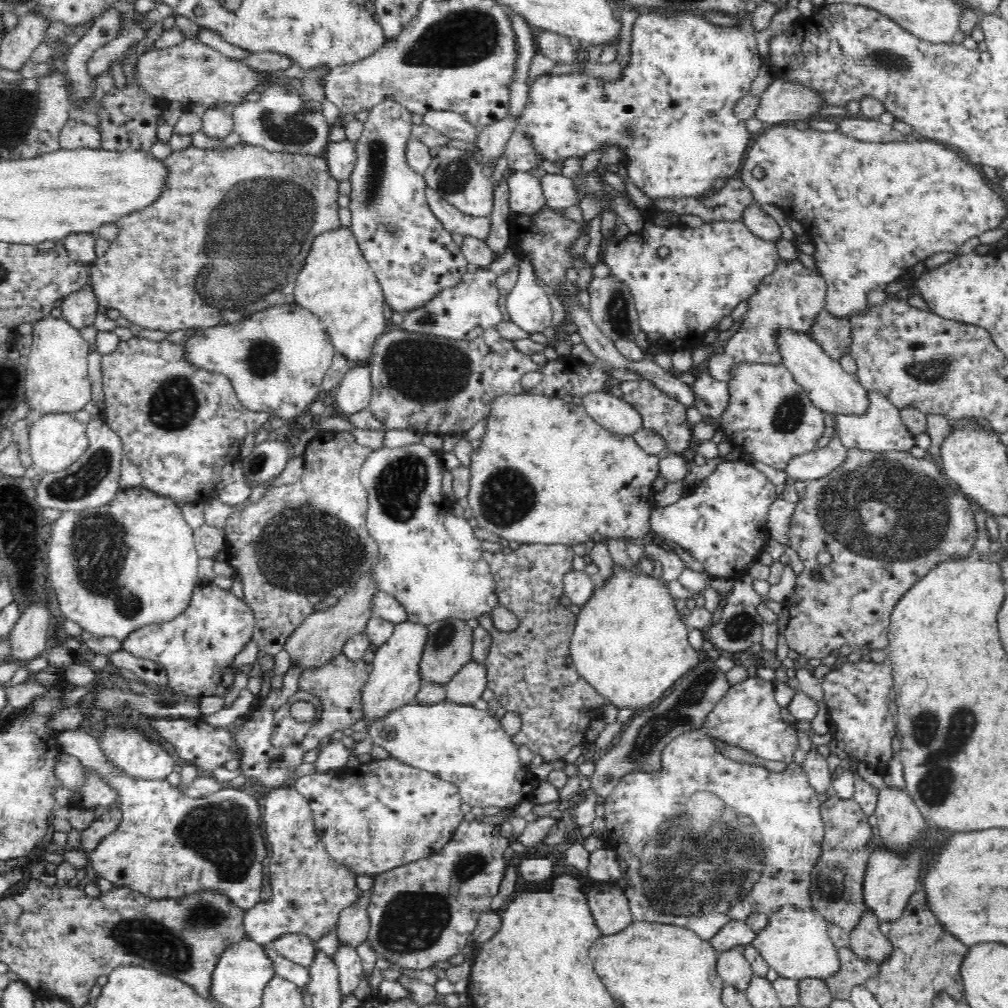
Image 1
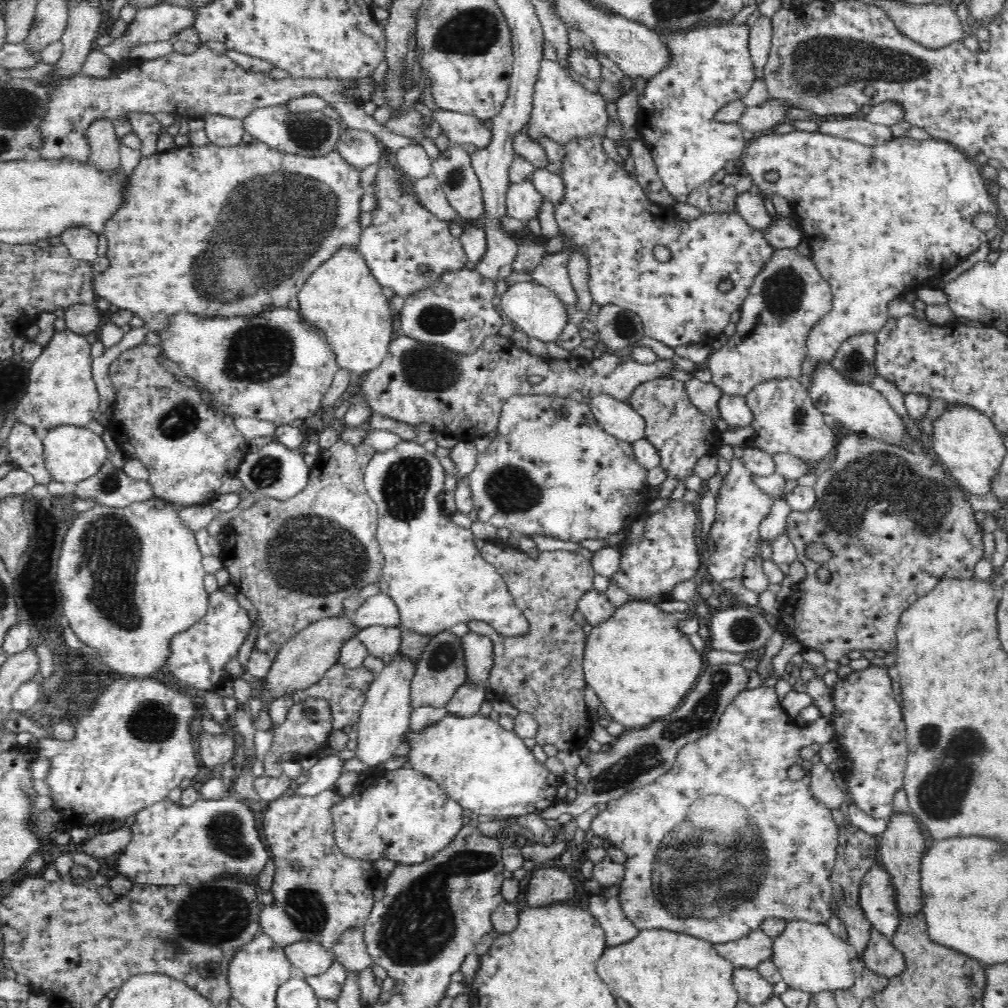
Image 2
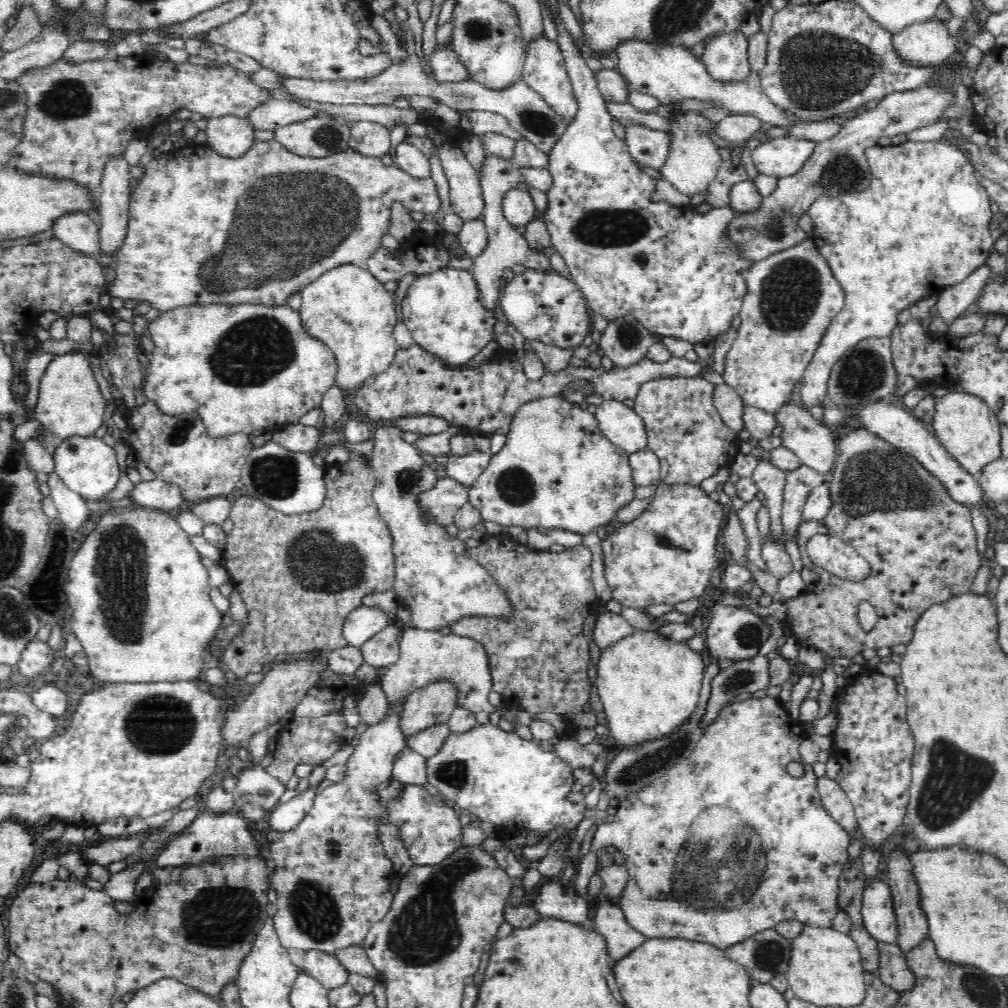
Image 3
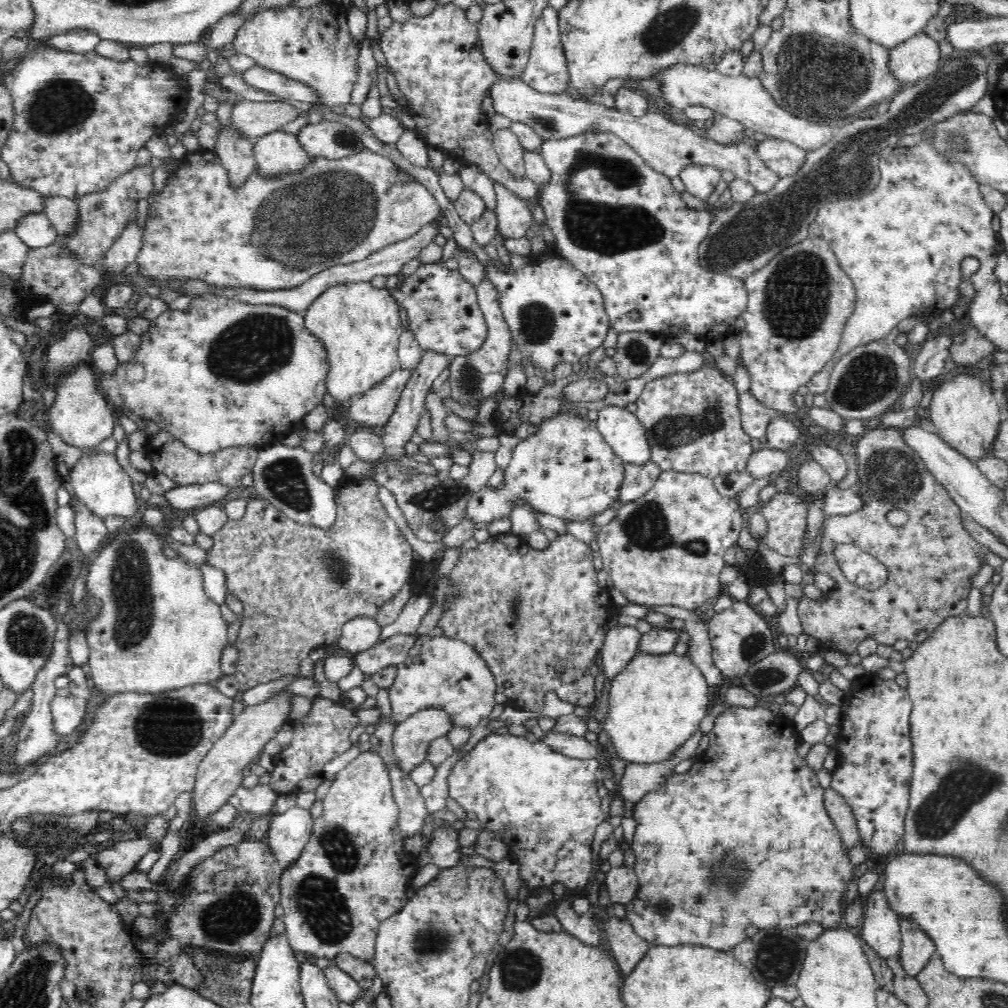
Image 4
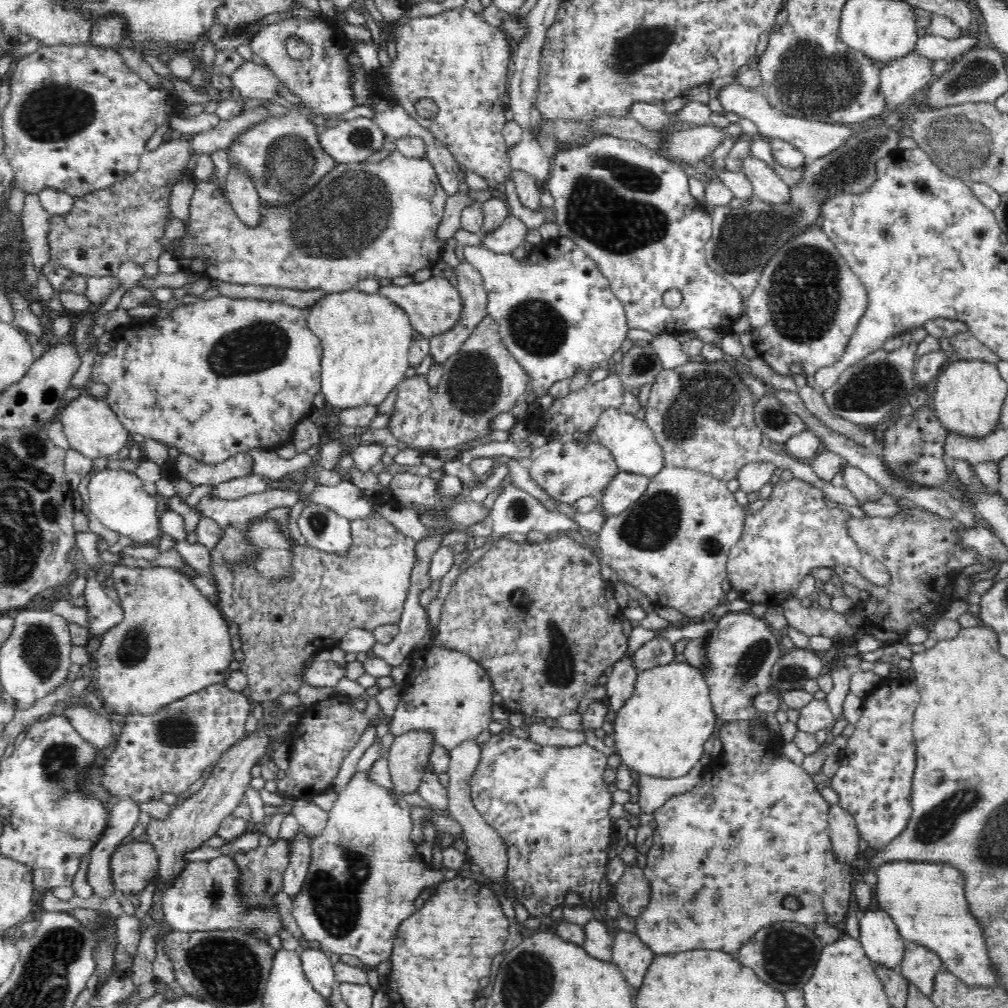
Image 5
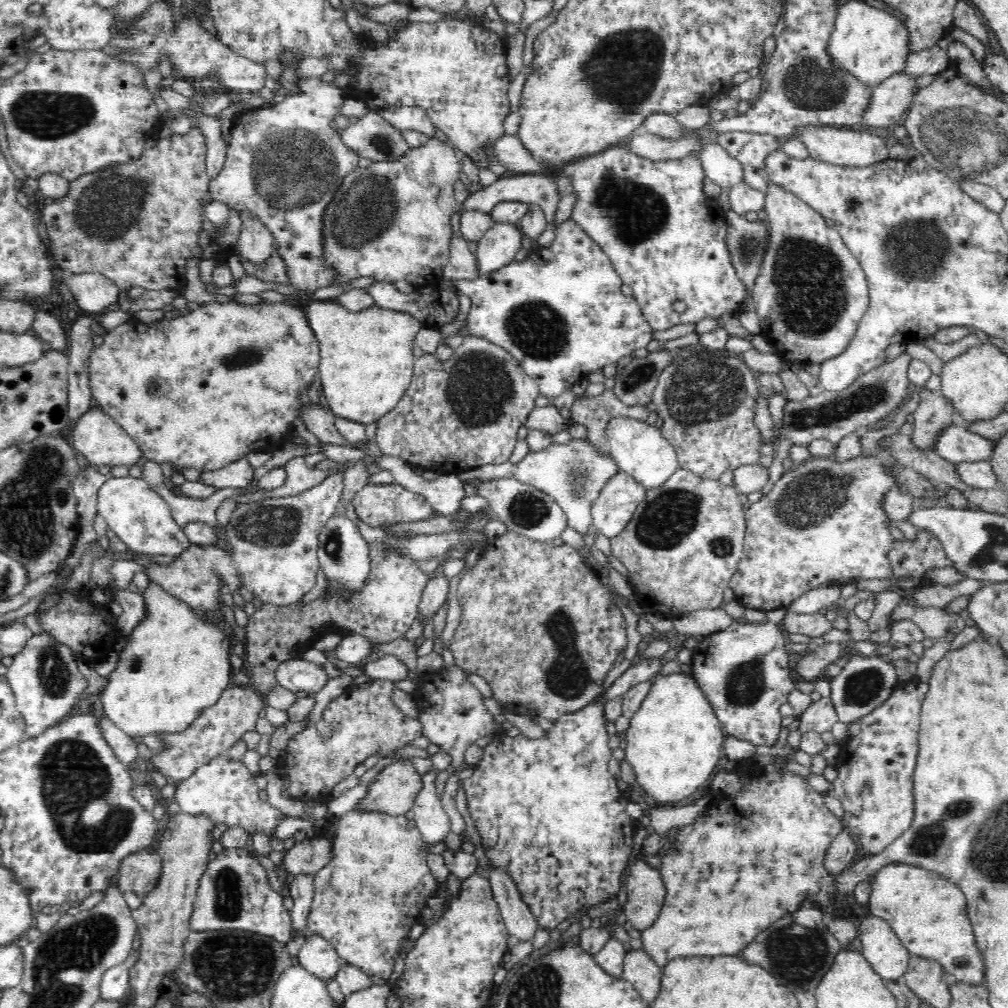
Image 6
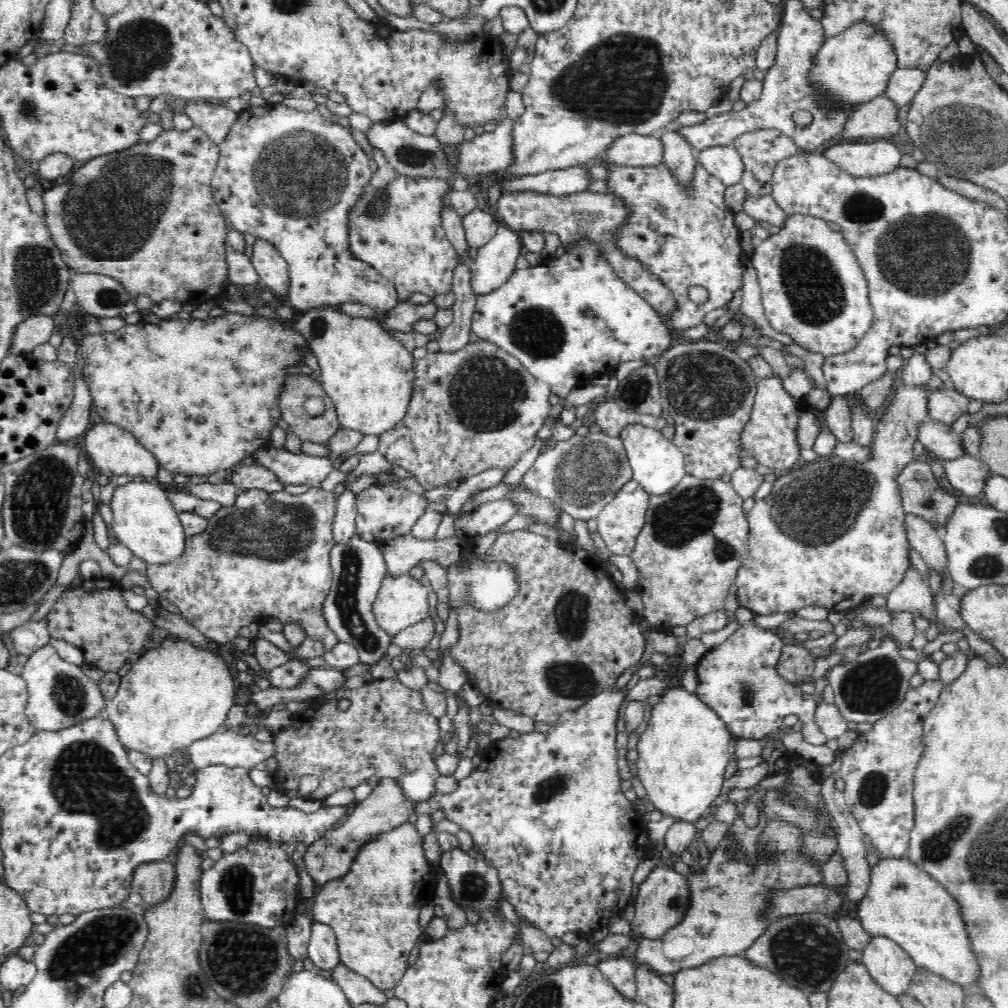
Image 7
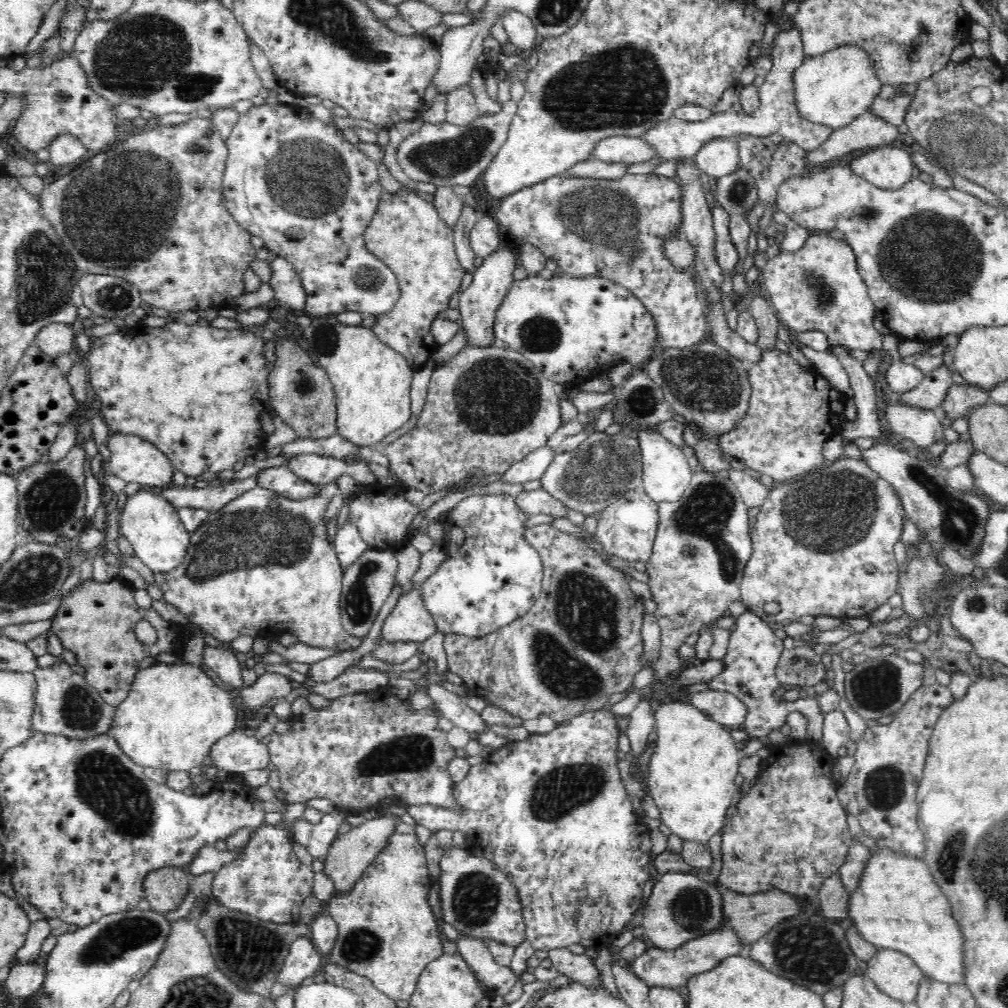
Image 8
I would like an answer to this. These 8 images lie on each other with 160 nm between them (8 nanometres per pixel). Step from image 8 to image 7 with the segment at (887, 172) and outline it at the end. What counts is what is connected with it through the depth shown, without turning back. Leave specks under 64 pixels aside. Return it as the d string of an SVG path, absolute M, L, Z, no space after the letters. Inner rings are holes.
M889 139L846 141L818 150L852 176L870 176L900 167L902 154Z

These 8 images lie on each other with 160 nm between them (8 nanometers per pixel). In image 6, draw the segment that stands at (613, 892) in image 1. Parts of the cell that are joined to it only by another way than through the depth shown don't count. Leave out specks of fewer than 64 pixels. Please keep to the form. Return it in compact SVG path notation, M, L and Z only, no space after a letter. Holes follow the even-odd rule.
M642 948L628 950L622 960L623 980L626 980L646 1003L651 1003L658 996L662 967Z

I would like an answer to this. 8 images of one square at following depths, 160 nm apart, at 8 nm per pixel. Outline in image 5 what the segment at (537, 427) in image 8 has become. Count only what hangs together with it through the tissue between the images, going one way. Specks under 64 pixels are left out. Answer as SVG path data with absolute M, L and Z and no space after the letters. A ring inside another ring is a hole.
M487 312L463 342L458 354L444 364L443 376L436 390L429 388L425 375L415 375L399 382L387 428L396 441L420 450L422 454L457 448L492 434L487 428L489 418L514 408L516 401L526 392L528 377L502 342L498 321Z

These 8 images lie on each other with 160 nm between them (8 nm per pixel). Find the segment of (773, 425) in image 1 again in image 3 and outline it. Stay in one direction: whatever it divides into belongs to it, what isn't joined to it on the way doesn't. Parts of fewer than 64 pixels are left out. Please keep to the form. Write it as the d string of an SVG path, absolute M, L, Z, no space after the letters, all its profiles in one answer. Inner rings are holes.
M791 398L776 407L771 416L773 416L776 426L780 426L778 438L783 440L782 447L791 450L800 459L802 465L810 468L814 473L827 477L834 468L838 433L824 426L820 419L812 415L808 407L798 406Z

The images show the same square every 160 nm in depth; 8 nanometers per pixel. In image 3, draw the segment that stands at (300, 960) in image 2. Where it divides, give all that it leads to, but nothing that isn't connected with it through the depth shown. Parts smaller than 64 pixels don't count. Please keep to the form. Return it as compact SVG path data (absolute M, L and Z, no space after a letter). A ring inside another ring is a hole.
M306 950L302 956L300 972L314 978L327 990L348 983L349 973L340 965L334 954L320 950Z

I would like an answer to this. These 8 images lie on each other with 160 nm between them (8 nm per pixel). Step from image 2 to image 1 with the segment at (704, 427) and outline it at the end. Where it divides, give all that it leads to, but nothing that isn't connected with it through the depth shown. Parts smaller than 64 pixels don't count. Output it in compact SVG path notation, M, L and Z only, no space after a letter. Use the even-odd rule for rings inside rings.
M624 380L620 381L617 386L622 400L630 403L641 414L643 427L652 429L654 433L658 433L666 439L666 448L670 452L669 454L684 456L694 440L692 425L687 420L687 406L677 400L668 398L663 392L656 390L645 380Z

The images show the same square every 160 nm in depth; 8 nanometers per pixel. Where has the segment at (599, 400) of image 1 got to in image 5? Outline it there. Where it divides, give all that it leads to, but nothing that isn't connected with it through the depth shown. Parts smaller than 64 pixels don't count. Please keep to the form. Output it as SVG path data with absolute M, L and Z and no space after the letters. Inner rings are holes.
M607 408L598 417L591 434L610 449L620 471L652 478L664 467L662 451L654 440L654 433L645 421L638 419L636 415L621 409Z

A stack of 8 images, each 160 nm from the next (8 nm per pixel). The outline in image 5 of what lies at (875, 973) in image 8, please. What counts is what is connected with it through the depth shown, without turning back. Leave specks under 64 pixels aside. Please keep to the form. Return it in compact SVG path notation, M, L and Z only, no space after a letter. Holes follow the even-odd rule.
M884 909L866 910L859 920L859 930L859 941L870 961L899 969L906 940Z

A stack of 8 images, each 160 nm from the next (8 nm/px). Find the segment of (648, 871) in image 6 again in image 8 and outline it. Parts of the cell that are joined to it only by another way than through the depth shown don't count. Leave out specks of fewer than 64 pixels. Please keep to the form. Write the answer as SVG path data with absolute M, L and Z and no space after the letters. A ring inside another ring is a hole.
M667 872L654 882L652 892L646 900L646 908L642 912L643 934L648 936L656 948L672 950L694 935L719 927L723 916L721 898L713 884L696 875Z

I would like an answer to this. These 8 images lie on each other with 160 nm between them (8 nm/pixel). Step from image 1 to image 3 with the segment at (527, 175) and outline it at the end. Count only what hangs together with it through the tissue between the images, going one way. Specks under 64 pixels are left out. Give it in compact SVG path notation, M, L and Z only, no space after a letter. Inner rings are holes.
M512 189L502 200L504 216L515 227L527 225L536 216L535 202L528 189Z

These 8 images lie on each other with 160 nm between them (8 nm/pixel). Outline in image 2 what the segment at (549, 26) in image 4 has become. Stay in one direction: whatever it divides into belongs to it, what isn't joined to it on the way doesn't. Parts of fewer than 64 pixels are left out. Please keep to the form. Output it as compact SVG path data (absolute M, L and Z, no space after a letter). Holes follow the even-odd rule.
M542 59L534 92L532 93L531 113L523 134L530 141L546 139L550 143L564 147L578 139L600 137L604 140L609 121L606 113L606 98L598 93L598 88L583 88L576 82L559 61Z

